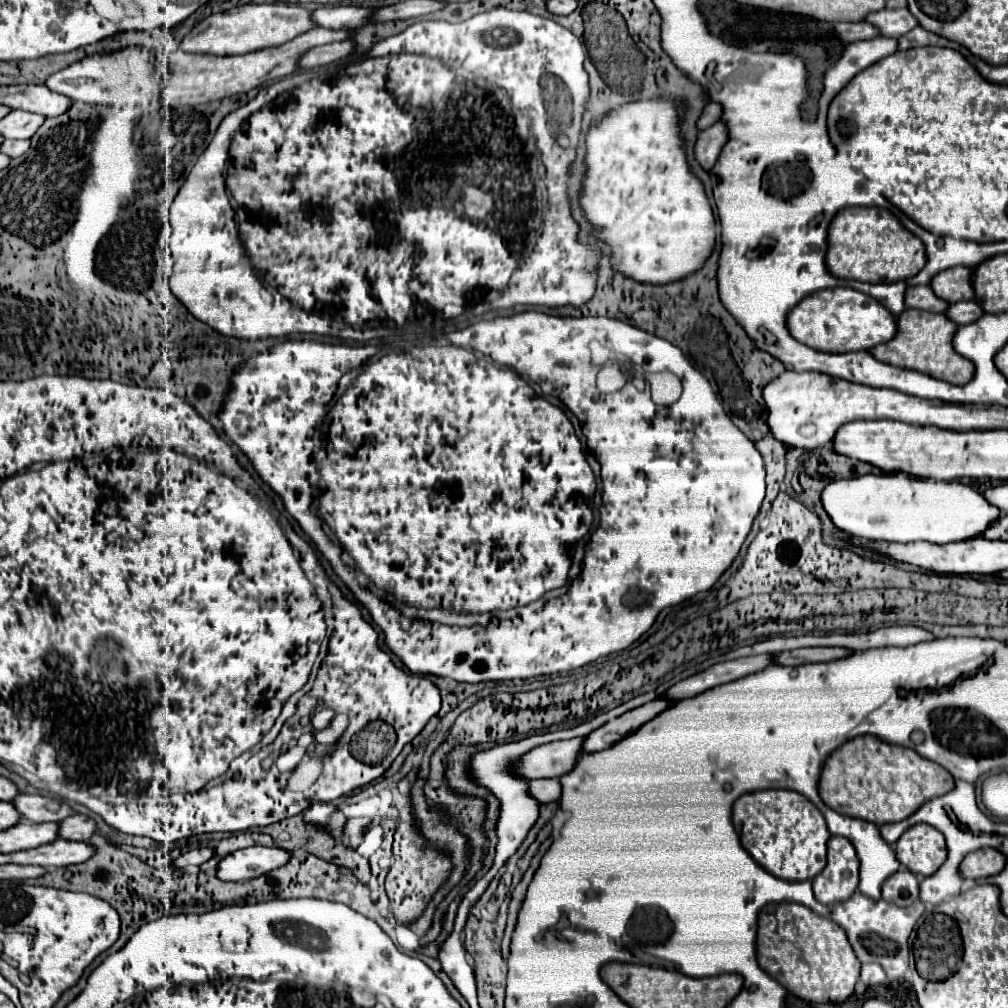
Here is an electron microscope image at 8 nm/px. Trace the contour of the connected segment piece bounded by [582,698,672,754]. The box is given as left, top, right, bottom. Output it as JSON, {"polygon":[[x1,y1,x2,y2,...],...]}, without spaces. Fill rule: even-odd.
{"polygon":[[652,700,640,708,634,708,610,722,606,722,604,726,600,726,598,730,594,730,592,734,588,734,584,738,584,744,582,744,582,752,600,752,608,746,612,746,614,742,618,742,620,738,632,734,634,730,638,730,642,724,650,722,656,714,660,714,662,710,666,710,668,706,672,706,672,702,666,702,666,700]]}

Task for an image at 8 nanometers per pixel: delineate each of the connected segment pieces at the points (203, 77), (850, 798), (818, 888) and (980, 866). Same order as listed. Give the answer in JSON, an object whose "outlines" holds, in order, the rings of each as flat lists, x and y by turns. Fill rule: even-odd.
{"outlines":[[[314,28,298,38,274,46,274,48,262,48,256,52,240,54,240,56,210,56,210,54,186,54,186,52,172,52,172,54,158,54,154,62,156,74,164,80,162,90,162,102,168,106,196,106,212,100,222,100,232,94,248,92,252,88,262,86,264,82,272,82,276,78,284,78,292,74,298,68,298,58,302,52,314,46,322,46,336,40,350,38,350,30,326,30,326,28]],[[858,736,836,748,824,762,818,792,820,798,844,816,868,820,872,824,900,822,914,814,924,802,942,796,954,788,948,770,922,758,910,748,884,744,874,736]],[[844,836,828,840,826,868,812,880,816,900,832,906,848,900,858,888,858,856]],[[982,848,976,852,970,852,962,864,960,864,960,876,962,878,988,878,998,874,1006,864,1006,858,994,850,994,848]]]}

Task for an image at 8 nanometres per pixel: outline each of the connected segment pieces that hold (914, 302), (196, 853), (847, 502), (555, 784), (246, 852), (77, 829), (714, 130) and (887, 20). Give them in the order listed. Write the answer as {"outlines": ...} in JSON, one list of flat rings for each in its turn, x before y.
{"outlines":[[[910,286,906,288,906,306,916,310,930,310,930,312,942,312,948,308,948,302,936,298,936,294,928,286]],[[196,848,196,850,190,850,186,854,182,854,180,858,172,860,170,864,176,866,176,868,186,868,186,866,200,866,204,864,206,860,212,858,212,850,210,848]],[[866,474,860,478,850,480,836,480,830,482,822,492,822,506,836,528,852,534,864,536,870,540,886,540,886,542,918,542,928,540,934,544,948,544,966,538,974,538,976,534,984,532,1000,512,986,502,986,498,976,492,974,488,960,484,960,482,936,482,926,478,914,478,906,474]],[[548,778,548,780,532,780,528,784,528,794,540,802,540,804,546,804,546,802,556,802,560,798,560,782,554,780,554,778]],[[250,846,222,858,218,864,216,876,220,880,246,882,286,864,288,860,290,860,290,854,276,846]],[[80,814,64,818,58,824,62,824,62,830,58,830,58,838,76,840,76,842,86,842,94,834,94,830,96,830,94,820,90,820,86,816,80,816]],[[716,122,714,126,710,126,698,134,696,144,694,144,694,158,698,160,698,164,704,170,712,170,726,140,728,140,728,132,722,122]],[[884,8,884,10,878,10,874,14,868,14,864,20,868,24,876,26,882,36,890,36,890,38,898,38,898,36,902,36,918,26,918,22,908,12,908,8,896,8,896,10]]]}

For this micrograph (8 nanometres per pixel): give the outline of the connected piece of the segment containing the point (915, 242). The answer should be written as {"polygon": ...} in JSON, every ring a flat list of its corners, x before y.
{"polygon":[[842,208,828,226,826,268,832,276,870,284,898,282,916,276,926,264,924,244,910,234,890,210,884,208]]}

